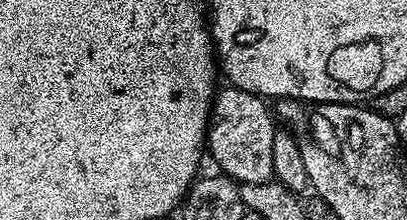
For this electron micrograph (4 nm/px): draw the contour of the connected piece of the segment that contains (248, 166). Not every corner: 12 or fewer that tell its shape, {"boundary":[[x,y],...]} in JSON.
{"boundary":[[230,85],[212,102],[207,151],[239,184],[274,178],[266,100]]}

